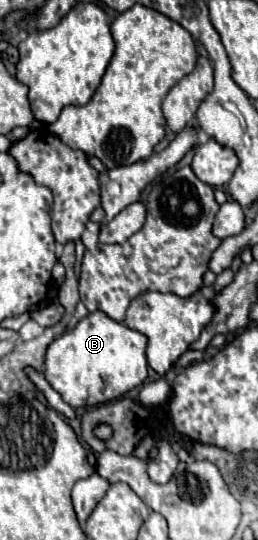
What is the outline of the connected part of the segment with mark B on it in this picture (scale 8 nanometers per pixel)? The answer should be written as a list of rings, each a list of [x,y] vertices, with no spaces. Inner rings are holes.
[[[94,311],[48,345],[44,375],[70,407],[106,403],[122,397],[146,381],[146,347],[148,339],[142,333],[110,319],[102,311]]]

